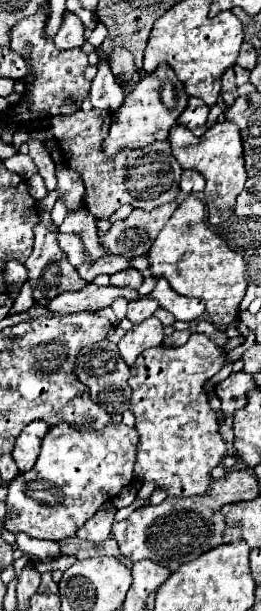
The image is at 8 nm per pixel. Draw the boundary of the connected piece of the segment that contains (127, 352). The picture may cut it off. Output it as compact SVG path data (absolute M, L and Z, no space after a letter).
M151 316L145 322L135 324L131 330L127 330L117 346L125 364L133 366L143 350L161 346L161 342L163 342L163 324L155 316Z

